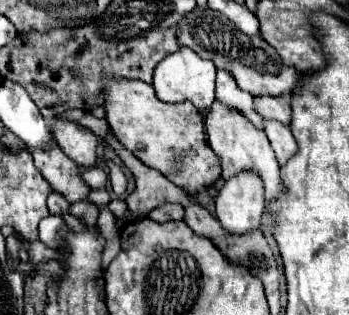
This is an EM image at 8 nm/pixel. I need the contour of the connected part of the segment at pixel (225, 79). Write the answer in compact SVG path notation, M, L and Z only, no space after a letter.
M225 70L217 72L217 100L241 110L257 128L263 128L263 118L253 110L253 96L249 92L239 90L233 76Z

